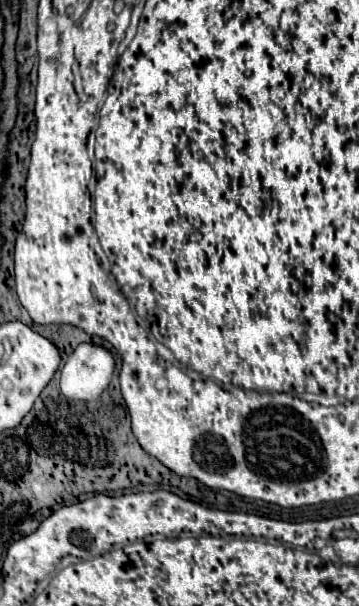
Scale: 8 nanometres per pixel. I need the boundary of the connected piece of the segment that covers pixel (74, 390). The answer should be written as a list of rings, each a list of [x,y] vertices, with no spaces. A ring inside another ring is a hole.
[[[79,344],[61,370],[61,392],[71,400],[97,400],[115,372],[113,354],[95,344]]]

